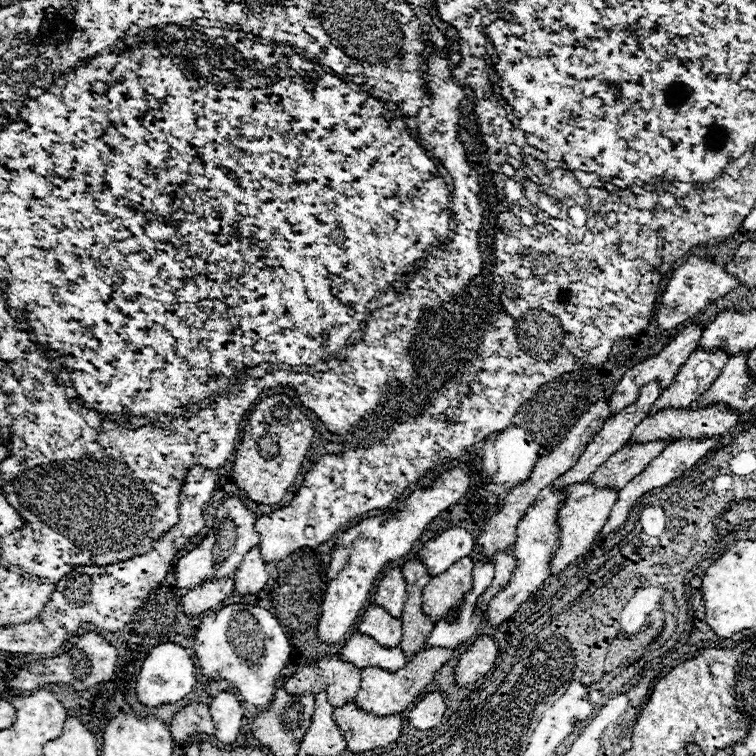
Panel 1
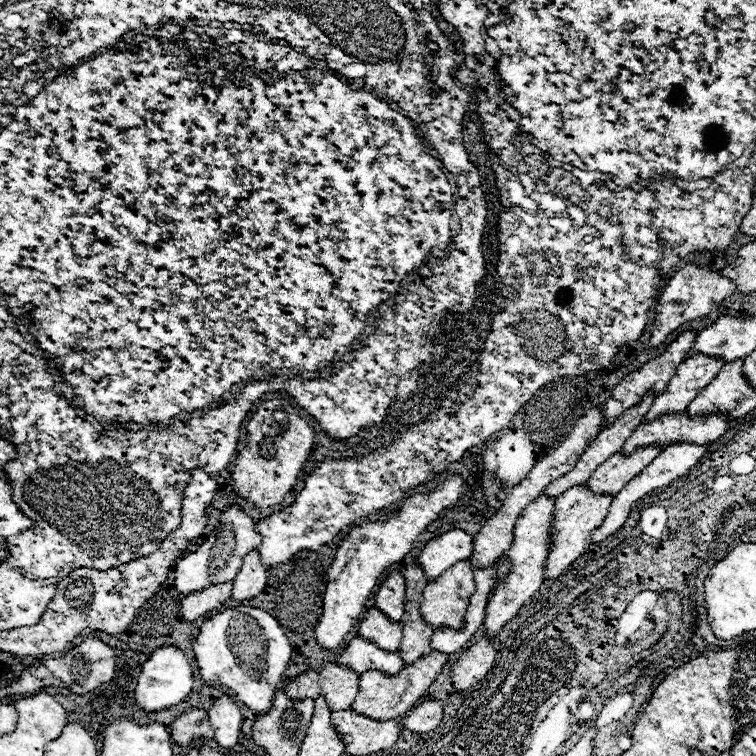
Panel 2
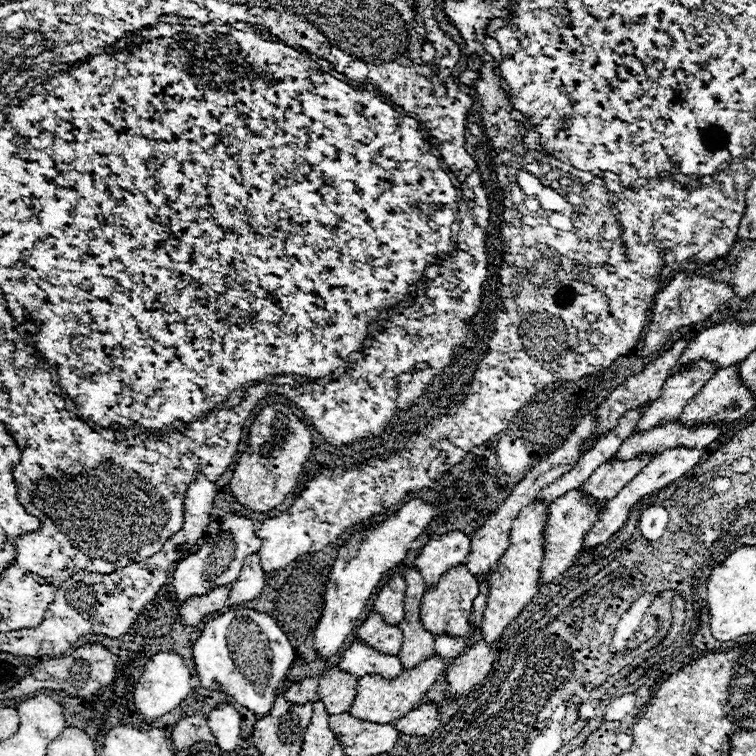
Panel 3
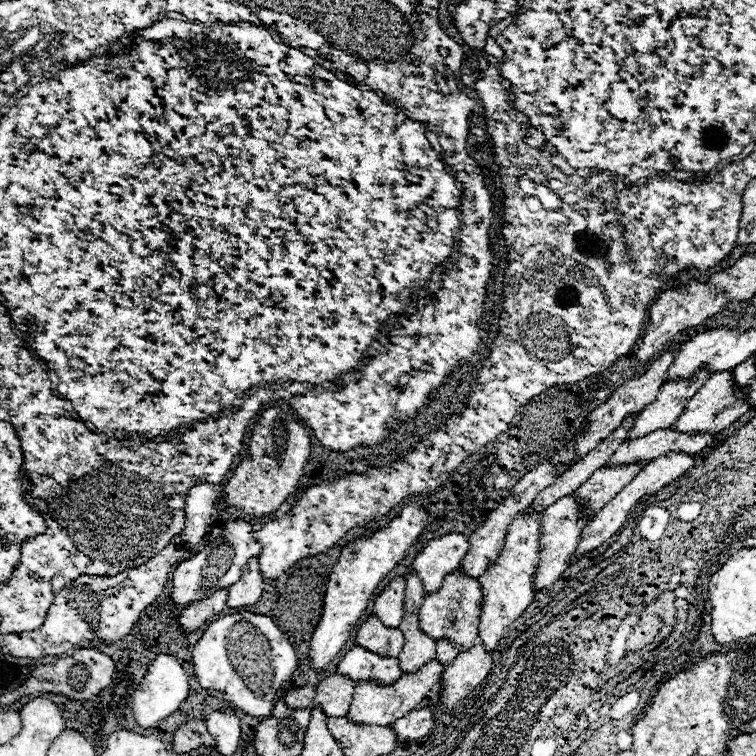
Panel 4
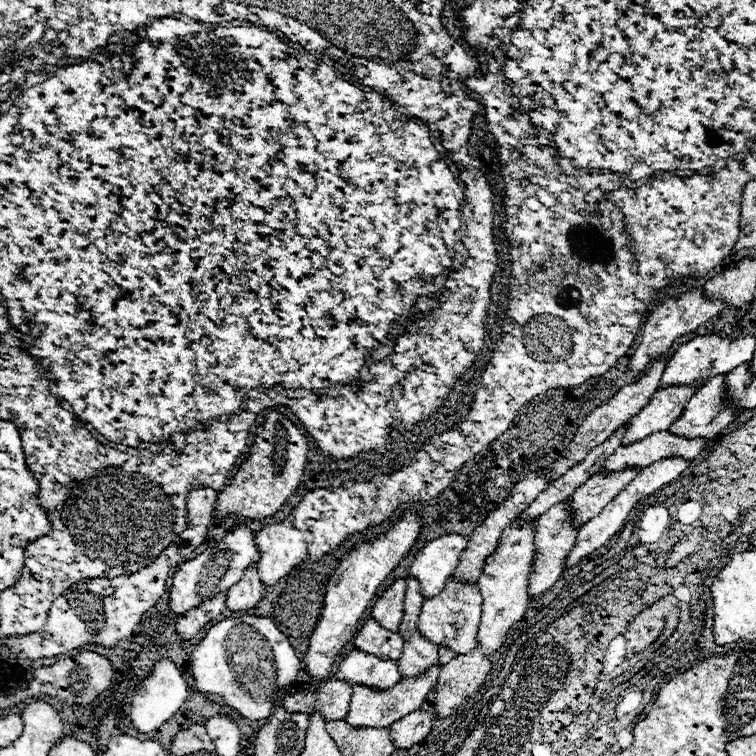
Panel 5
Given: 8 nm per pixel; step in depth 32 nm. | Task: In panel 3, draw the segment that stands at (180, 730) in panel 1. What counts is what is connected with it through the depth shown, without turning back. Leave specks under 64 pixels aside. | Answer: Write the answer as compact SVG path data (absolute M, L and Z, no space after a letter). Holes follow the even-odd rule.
M192 714L184 716L176 722L172 730L172 742L178 750L188 750L196 742L214 742L214 736L208 728L204 714Z

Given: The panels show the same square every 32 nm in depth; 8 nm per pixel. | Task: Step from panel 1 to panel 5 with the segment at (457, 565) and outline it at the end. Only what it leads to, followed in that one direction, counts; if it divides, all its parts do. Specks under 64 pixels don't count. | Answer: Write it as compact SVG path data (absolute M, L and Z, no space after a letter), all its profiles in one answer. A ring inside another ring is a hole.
M450 576L450 580L446 580L446 588L442 588L438 596L424 600L420 620L418 620L418 630L436 646L444 642L454 652L466 654L478 646L476 634L478 634L478 624L480 624L480 606L482 606L482 596L480 596L478 584L456 582L454 576Z

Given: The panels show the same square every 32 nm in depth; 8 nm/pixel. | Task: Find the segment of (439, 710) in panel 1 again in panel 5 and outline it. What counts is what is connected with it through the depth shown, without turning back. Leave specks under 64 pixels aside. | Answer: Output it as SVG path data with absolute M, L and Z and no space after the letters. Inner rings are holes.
M428 710L406 714L402 720L390 726L390 736L394 740L394 746L410 748L412 744L418 744L432 732L432 724L434 724L434 714L430 714Z

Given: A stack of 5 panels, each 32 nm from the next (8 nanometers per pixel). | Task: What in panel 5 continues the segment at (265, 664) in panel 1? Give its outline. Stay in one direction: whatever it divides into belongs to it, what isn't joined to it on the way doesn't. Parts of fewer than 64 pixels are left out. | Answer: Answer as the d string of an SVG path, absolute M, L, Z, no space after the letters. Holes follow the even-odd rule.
M234 614L214 622L192 652L192 676L204 696L220 696L226 706L250 720L266 720L280 692L294 684L300 660L288 638L278 632L270 618ZM254 634L254 636L246 636Z

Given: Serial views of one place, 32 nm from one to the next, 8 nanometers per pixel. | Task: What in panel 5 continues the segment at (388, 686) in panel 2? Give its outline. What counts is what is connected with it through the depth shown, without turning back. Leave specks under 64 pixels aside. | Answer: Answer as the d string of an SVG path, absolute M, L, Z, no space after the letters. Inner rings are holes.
M440 664L430 666L424 674L416 676L416 678L402 678L394 688L390 690L374 690L370 686L354 686L354 694L352 694L352 704L346 716L346 722L362 728L362 726L376 726L376 728L388 728L390 724L394 724L396 720L404 718L406 714L420 710L422 702L426 700L428 692L434 688L436 680L438 680L438 672L440 672Z

